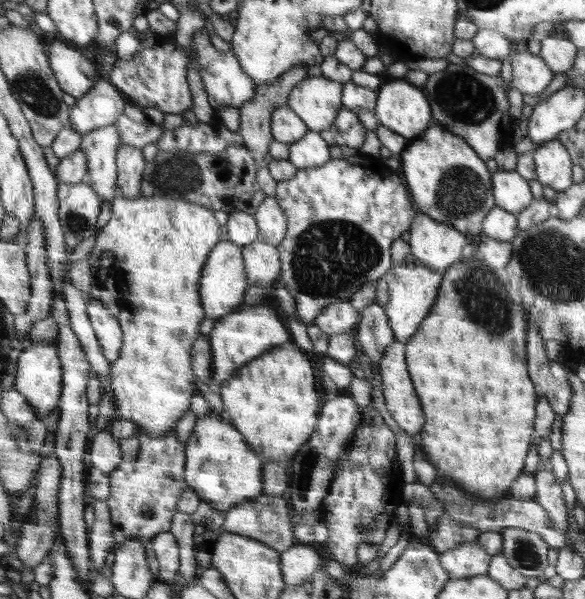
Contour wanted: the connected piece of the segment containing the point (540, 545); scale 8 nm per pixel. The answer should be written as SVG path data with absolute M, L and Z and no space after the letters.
M521 528L504 529L502 537L503 555L515 570L521 571L527 578L541 576L547 566L547 544L539 538L539 533Z

